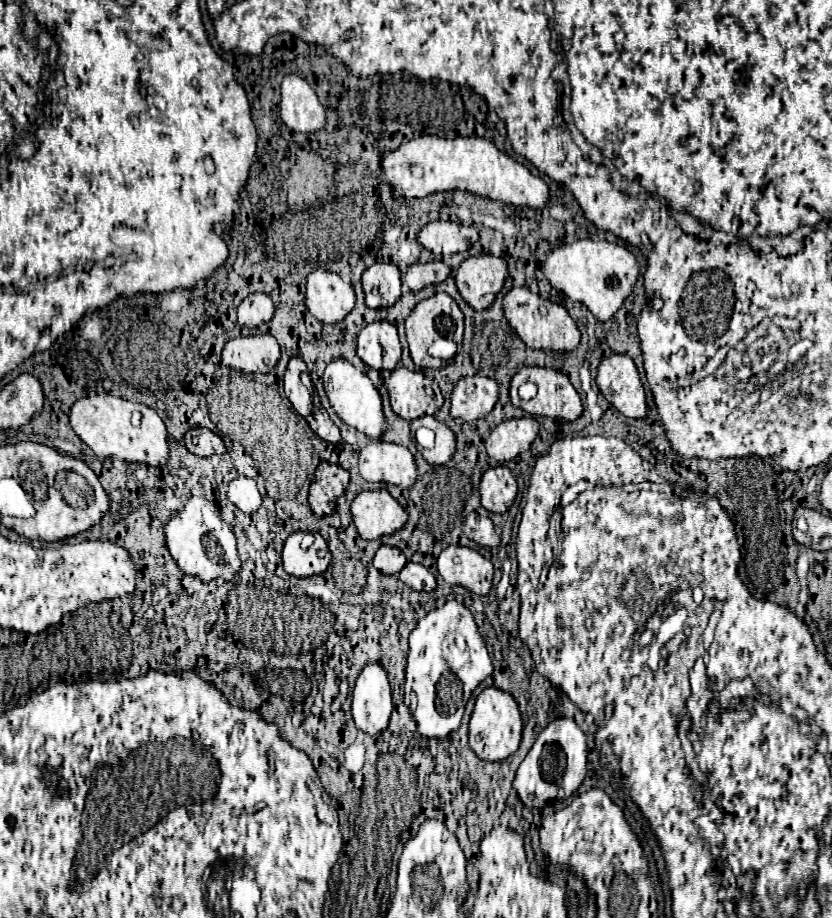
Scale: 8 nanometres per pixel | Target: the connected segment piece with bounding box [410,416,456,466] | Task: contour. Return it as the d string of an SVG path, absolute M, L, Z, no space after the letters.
M420 416L416 418L410 428L418 428L418 426L428 426L430 430L435 433L435 443L432 450L424 450L422 446L418 446L418 452L424 456L424 460L432 466L438 466L438 464L446 464L452 454L454 454L454 448L456 448L456 442L454 442L454 434L452 430L438 422L434 416Z

